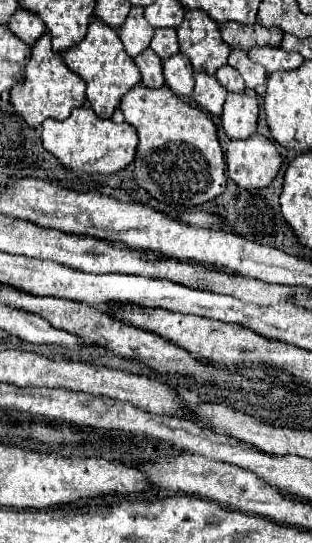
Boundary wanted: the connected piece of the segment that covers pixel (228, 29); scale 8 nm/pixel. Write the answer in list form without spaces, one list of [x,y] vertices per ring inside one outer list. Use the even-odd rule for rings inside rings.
[[[259,21],[253,25],[221,23],[219,29],[225,43],[243,51],[249,51],[255,45],[279,45],[283,39],[283,31],[277,31],[277,27],[261,27]]]

